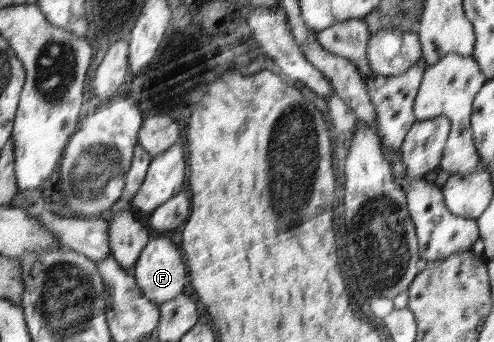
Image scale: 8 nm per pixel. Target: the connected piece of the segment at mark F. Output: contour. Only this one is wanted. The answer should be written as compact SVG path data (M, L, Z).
M155 237L147 242L133 267L133 274L143 292L143 298L157 305L177 298L183 291L187 279L183 257L181 253L177 253L177 245L173 245L173 241L167 237Z

